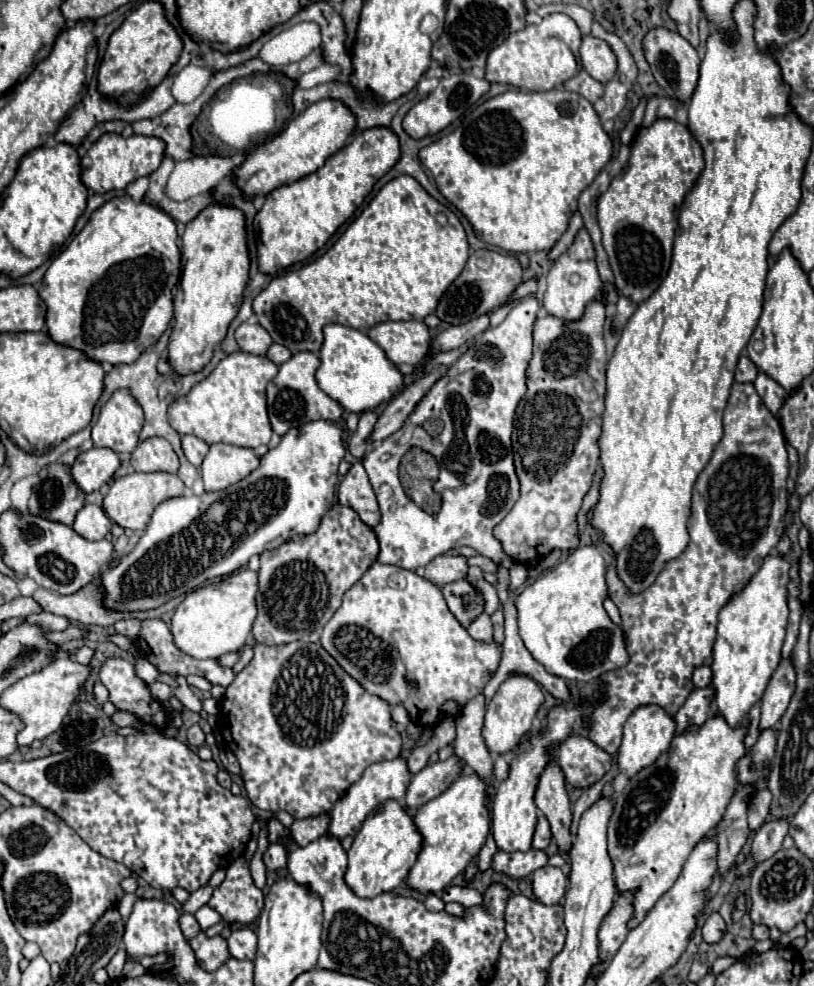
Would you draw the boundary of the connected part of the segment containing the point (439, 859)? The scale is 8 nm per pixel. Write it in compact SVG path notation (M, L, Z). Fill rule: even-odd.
M475 772L461 774L443 794L429 800L413 816L415 828L423 838L415 864L411 866L405 884L419 894L437 894L465 870L469 860L479 854L489 832L489 810L485 784Z

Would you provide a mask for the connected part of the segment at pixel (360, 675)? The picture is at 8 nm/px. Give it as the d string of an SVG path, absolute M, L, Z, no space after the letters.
M373 562L361 580L345 592L341 608L323 628L321 646L369 694L383 698L389 706L405 706L411 720L417 720L425 728L431 728L441 720L443 704L457 702L459 708L463 708L469 700L479 696L497 670L503 652L501 644L495 640L479 642L471 638L467 630L459 626L459 620L447 610L447 602L435 584L411 570L379 562Z

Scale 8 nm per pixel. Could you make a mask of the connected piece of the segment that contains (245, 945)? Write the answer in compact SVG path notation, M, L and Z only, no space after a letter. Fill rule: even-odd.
M237 928L227 938L229 954L237 960L253 960L257 948L257 936L251 928Z

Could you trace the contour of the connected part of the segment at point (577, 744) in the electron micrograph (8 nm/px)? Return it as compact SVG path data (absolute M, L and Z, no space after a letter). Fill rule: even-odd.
M569 736L559 746L555 762L573 788L589 788L611 770L611 756L583 736Z

